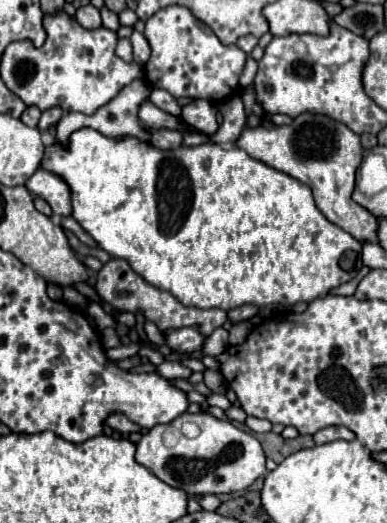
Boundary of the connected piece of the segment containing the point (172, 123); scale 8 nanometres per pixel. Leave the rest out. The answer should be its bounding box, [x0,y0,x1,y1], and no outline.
[139,101,187,133]

